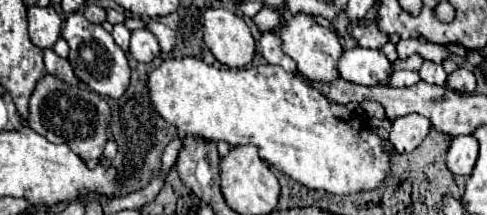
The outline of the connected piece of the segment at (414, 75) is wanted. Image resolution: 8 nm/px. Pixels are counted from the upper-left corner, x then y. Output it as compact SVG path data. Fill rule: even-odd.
M393 71L389 85L391 87L411 87L419 81L421 81L421 77L417 71Z

